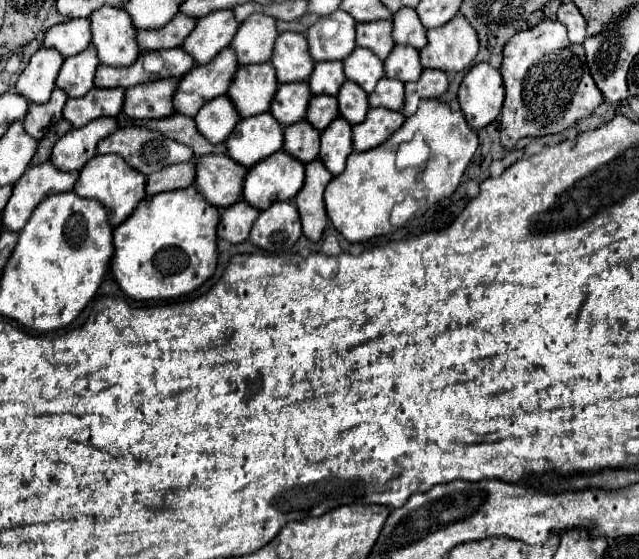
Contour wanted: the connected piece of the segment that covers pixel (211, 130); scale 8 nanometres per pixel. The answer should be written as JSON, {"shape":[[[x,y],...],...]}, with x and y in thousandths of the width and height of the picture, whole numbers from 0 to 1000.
{"shape":[[[346,170],[340,177],[330,177],[330,184],[318,188],[305,206],[305,224],[327,256],[349,256],[374,216],[374,206],[362,188],[365,184],[358,181],[358,174]]]}

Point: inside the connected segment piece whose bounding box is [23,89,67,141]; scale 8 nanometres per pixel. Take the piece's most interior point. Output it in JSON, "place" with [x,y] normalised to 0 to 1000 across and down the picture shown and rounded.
{"place":[61,211]}

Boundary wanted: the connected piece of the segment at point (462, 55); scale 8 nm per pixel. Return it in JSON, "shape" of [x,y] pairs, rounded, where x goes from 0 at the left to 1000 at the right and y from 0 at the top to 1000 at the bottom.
{"shape":[[[715,27],[706,41],[668,55],[668,81],[656,91],[656,106],[665,123],[715,131],[734,120],[746,88],[750,73],[743,52],[725,27]]]}

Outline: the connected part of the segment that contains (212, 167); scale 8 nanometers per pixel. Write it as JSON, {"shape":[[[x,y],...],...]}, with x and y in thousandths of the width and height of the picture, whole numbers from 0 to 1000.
{"shape":[[[318,277],[308,284],[305,335],[308,342],[343,374],[365,367],[377,352],[380,317],[387,302],[365,292],[355,277]]]}

